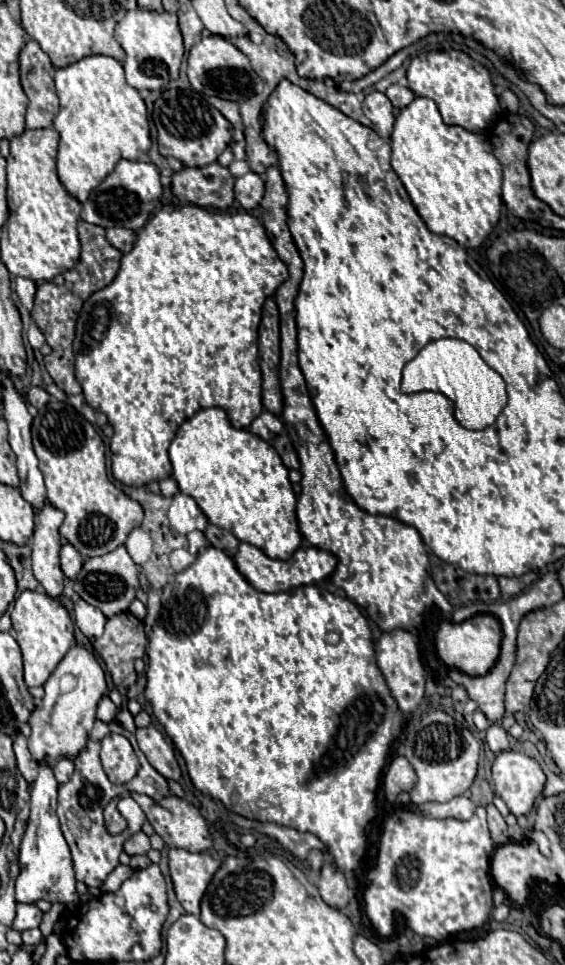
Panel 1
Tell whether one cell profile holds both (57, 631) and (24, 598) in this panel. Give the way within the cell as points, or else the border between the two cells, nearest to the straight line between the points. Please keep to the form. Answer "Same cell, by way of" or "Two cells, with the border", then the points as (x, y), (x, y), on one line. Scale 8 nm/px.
Same cell, by way of (50, 627)

